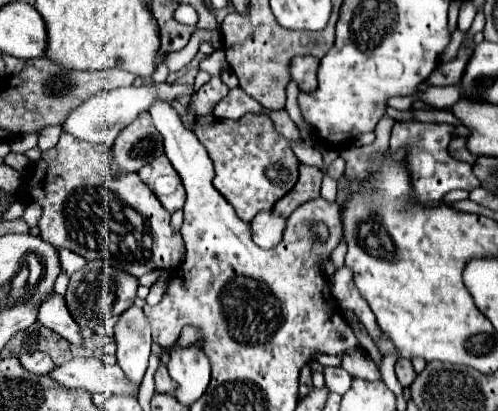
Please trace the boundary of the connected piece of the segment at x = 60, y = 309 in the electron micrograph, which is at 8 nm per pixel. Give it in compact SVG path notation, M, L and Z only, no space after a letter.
M52 295L48 301L44 301L44 305L40 307L40 313L38 313L38 321L42 325L46 325L48 329L56 331L60 337L68 339L70 343L82 347L82 333L80 333L80 327L78 323L74 323L74 319L70 317L70 311L66 309L66 301L62 295Z

